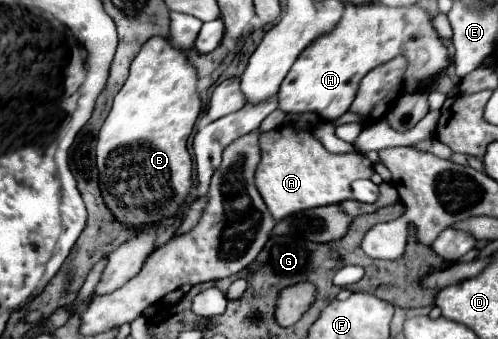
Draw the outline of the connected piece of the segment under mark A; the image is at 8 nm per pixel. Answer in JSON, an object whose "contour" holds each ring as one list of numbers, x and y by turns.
{"contour":[[280,126,260,134,260,154,262,160,256,168,256,188,276,220,282,220,298,210,340,204,352,198,350,184,354,180,370,178,374,172,372,162,364,154,332,154,308,130,296,132,290,126]]}

